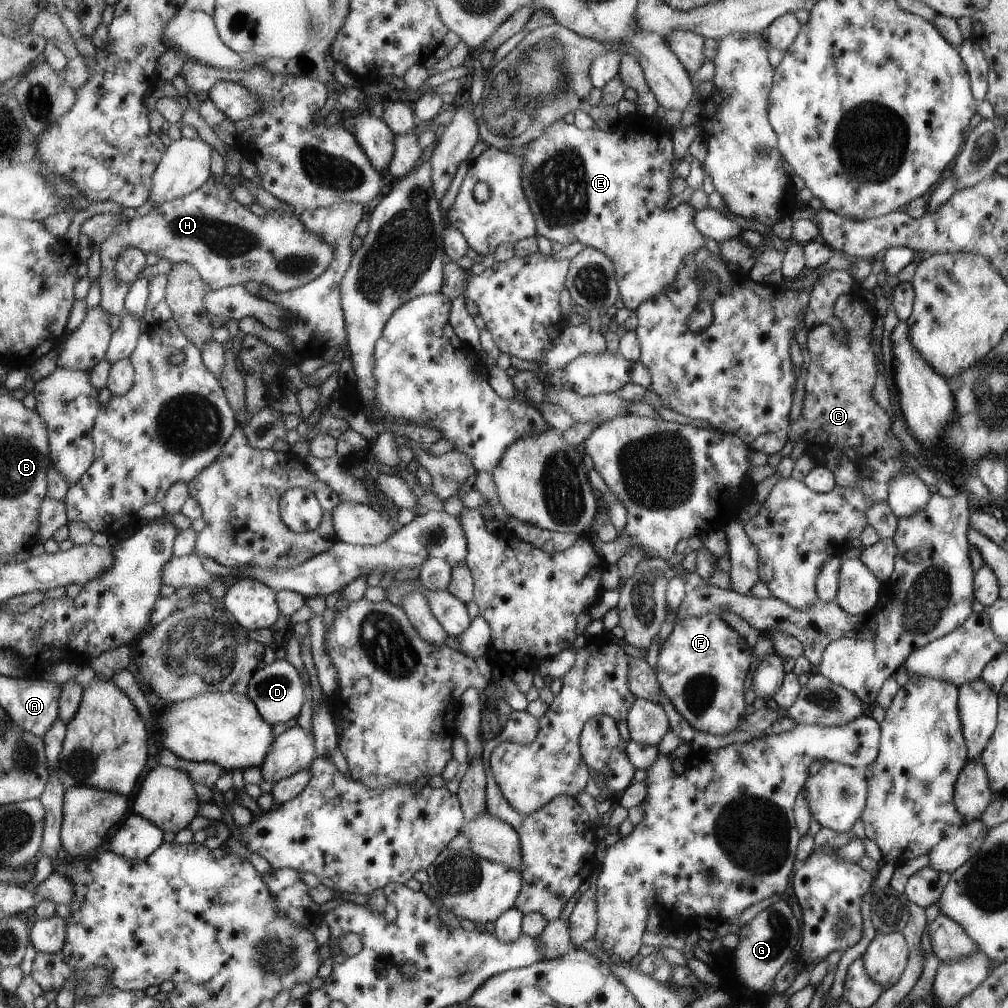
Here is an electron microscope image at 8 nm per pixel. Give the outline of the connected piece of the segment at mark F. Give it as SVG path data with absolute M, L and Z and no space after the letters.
M719 615L683 618L659 646L654 670L659 688L693 729L710 735L728 734L745 718L743 680L751 666L751 650Z

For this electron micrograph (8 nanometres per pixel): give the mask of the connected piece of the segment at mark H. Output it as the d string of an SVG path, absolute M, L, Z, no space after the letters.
M210 175L199 188L186 196L175 198L159 206L154 206L147 214L138 218L133 216L131 220L123 220L109 236L108 241L100 245L102 251L102 277L100 288L102 290L101 306L111 315L124 314L124 298L128 292L119 278L117 278L116 264L124 248L137 248L143 253L153 252L159 259L165 259L169 263L187 262L193 266L203 282L211 289L232 286L233 284L245 285L248 281L257 284L265 284L276 292L284 292L304 286L319 277L333 260L333 247L325 244L317 234L311 234L305 230L305 226L299 222L297 213L293 210L271 210L265 216L255 216L249 208L241 206L231 198L231 192L235 189L231 185L216 183L215 176Z

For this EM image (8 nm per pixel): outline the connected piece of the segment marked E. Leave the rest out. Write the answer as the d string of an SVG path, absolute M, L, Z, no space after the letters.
M633 114L624 119L619 119L612 130L605 132L597 128L593 130L578 130L572 123L564 123L562 120L557 121L551 124L537 139L527 143L527 150L525 150L525 154L521 158L523 166L522 186L523 190L526 191L527 202L530 203L531 211L534 212L535 236L543 236L543 238L551 242L559 242L559 244L563 245L579 242L585 247L591 247L603 252L613 264L618 296L621 298L624 308L631 310L631 312L635 311L649 298L653 298L655 294L663 292L663 288L667 290L667 286L671 282L675 282L675 274L683 266L683 260L687 258L687 254L691 254L695 250L699 252L699 248L705 247L705 236L699 232L694 224L694 214L697 212L695 206L691 206L687 201L667 210L667 202L671 202L671 198L675 195L671 193L671 182L675 182L675 178L679 178L675 177L675 169L679 164L679 160L675 158L674 140L671 139L671 133L665 132L664 129L656 126L654 122L649 122L643 117Z

